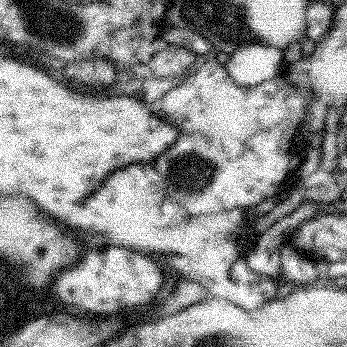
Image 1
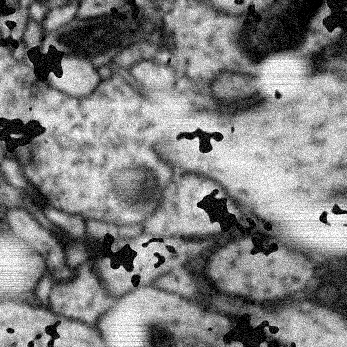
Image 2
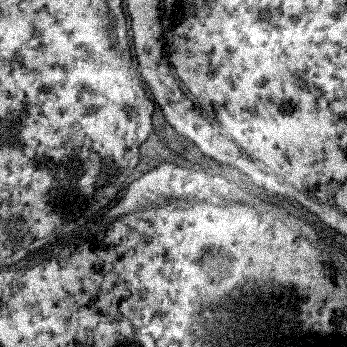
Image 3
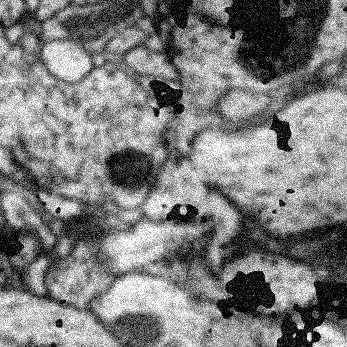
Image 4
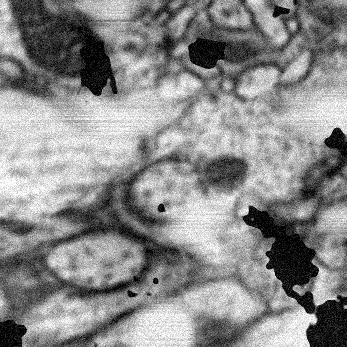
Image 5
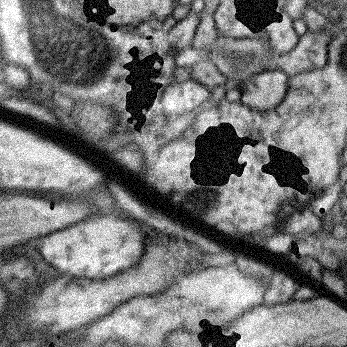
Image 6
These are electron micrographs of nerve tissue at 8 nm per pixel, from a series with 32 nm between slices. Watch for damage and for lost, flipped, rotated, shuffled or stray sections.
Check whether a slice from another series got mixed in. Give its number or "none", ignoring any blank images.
3

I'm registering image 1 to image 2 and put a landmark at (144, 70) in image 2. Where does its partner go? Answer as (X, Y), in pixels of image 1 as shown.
(182, 58)

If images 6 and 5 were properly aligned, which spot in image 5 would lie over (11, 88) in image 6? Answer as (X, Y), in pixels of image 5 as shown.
(6, 80)

